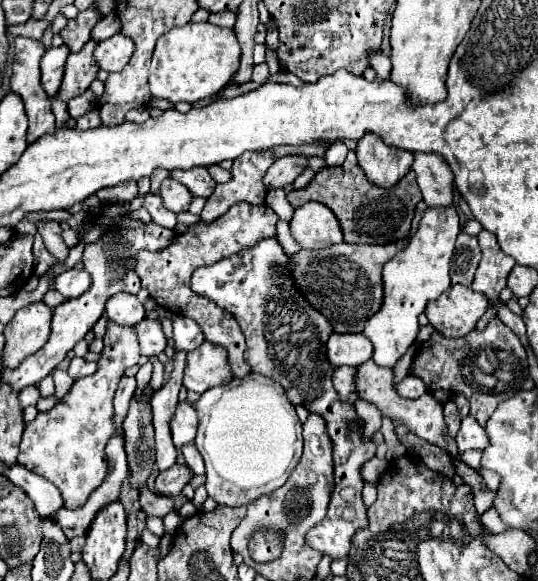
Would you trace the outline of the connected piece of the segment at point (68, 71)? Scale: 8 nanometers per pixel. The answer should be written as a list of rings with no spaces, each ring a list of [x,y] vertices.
[[[89,40],[83,50],[79,52],[73,52],[69,58],[67,58],[67,64],[65,64],[65,76],[63,76],[63,84],[61,84],[61,90],[59,94],[55,96],[57,100],[63,100],[63,102],[69,102],[71,98],[83,94],[89,84],[97,78],[97,72],[99,72],[99,66],[93,58],[93,50],[95,50],[95,40]]]

